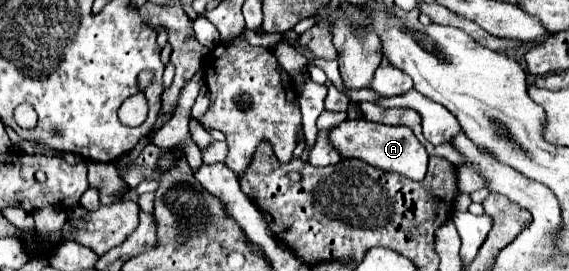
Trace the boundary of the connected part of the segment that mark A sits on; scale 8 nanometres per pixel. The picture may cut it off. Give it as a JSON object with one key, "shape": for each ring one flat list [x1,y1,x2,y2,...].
{"shape":[[365,118,361,120,345,120,337,126,333,126,327,132,327,138,331,140,331,146,341,154,341,158,357,158,371,166,377,166,387,172,399,172,401,176,407,176,409,180,423,180,427,172,427,160,429,154,425,146,415,138,411,128,407,126,385,126,375,124]]}

